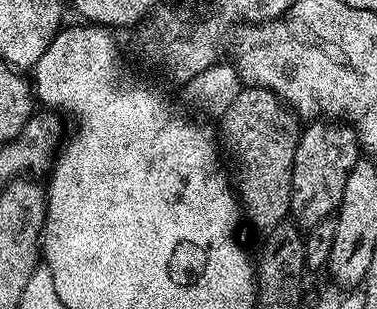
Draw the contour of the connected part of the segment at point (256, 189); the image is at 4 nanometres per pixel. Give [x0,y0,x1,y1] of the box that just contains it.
[223,83,301,229]

